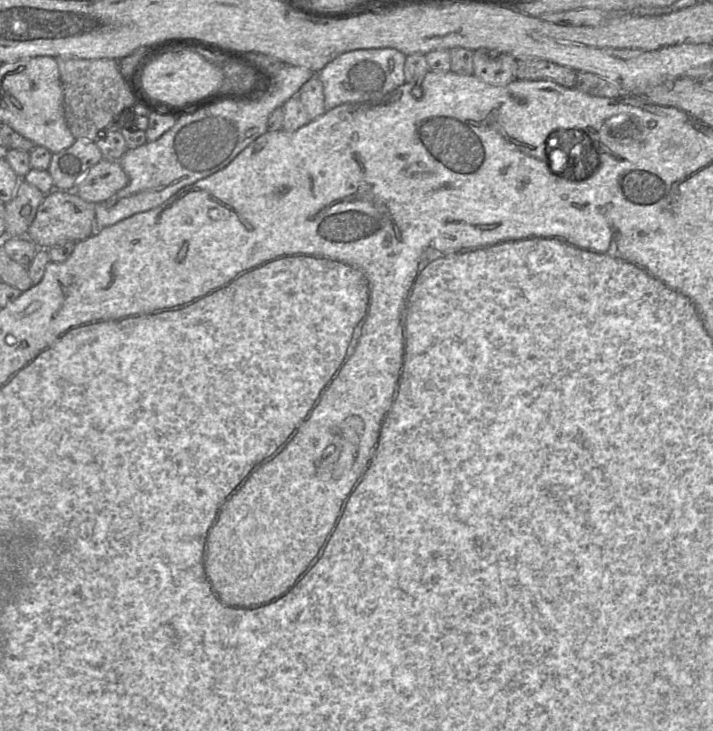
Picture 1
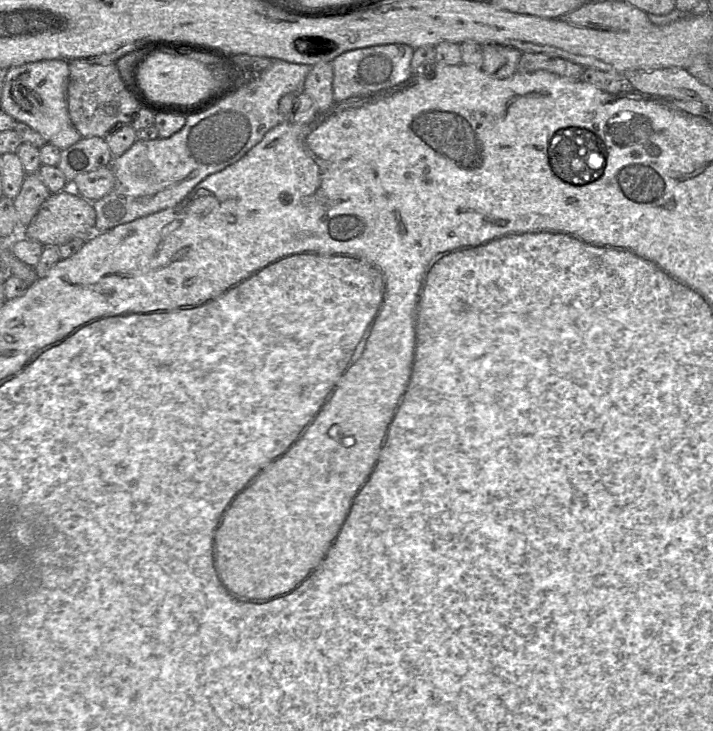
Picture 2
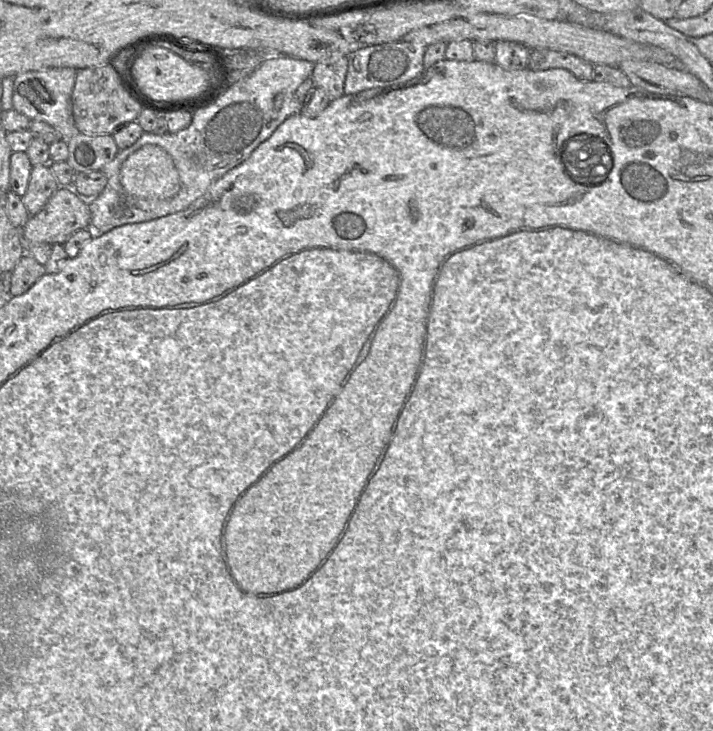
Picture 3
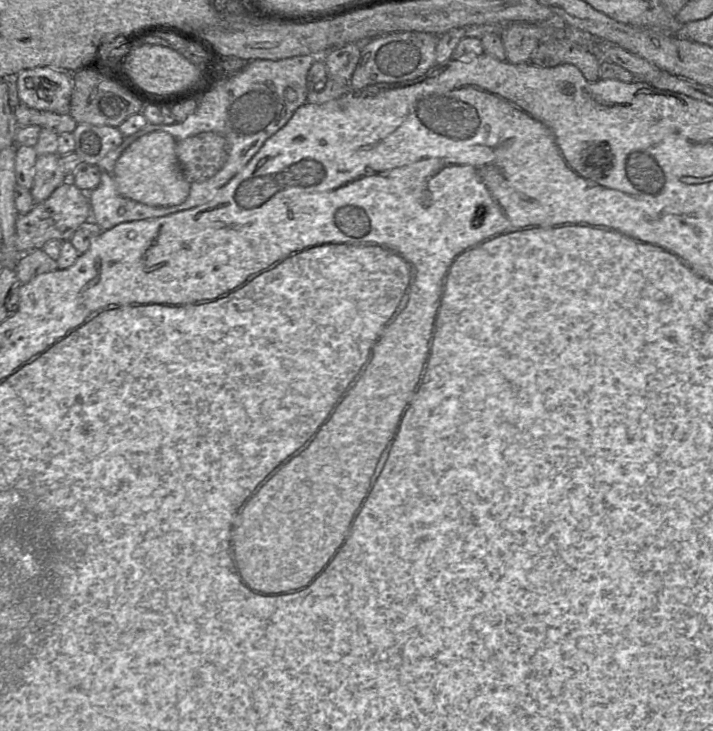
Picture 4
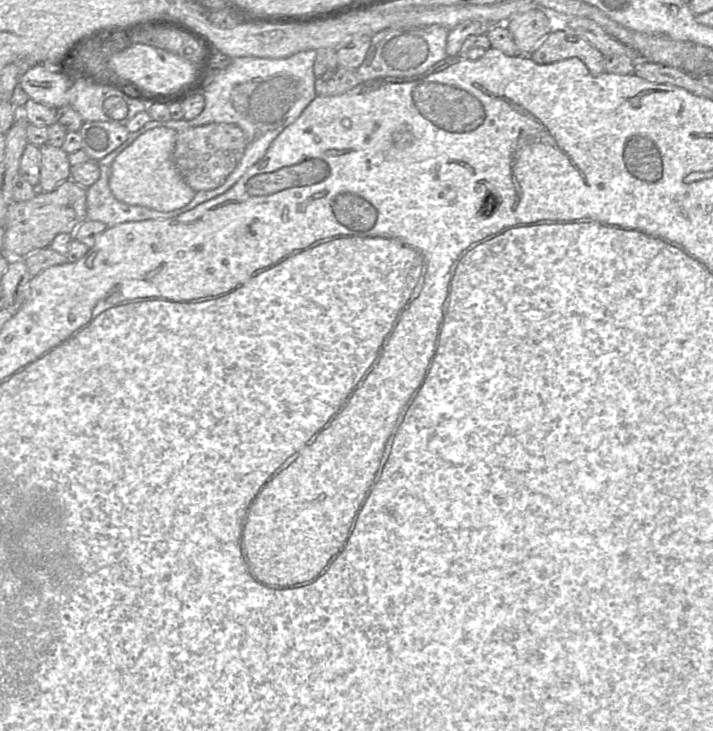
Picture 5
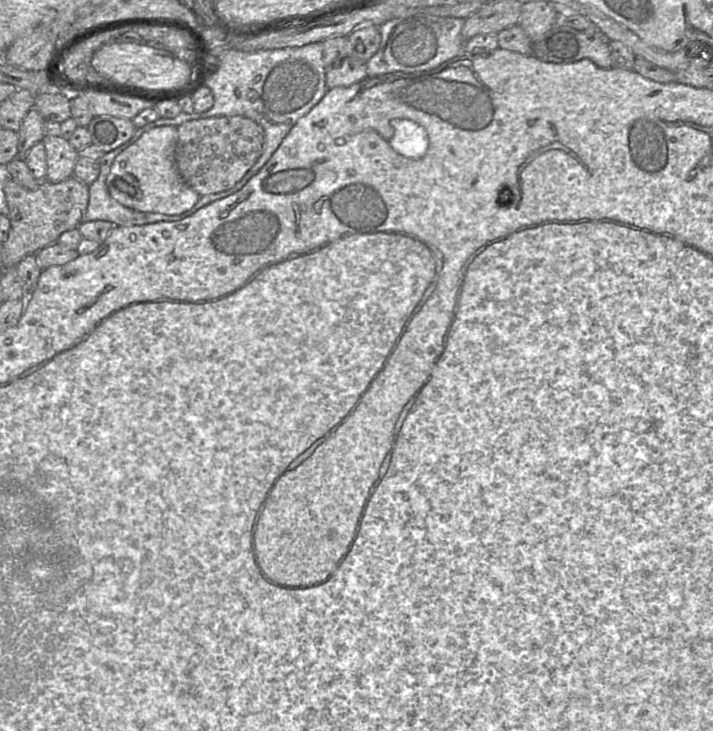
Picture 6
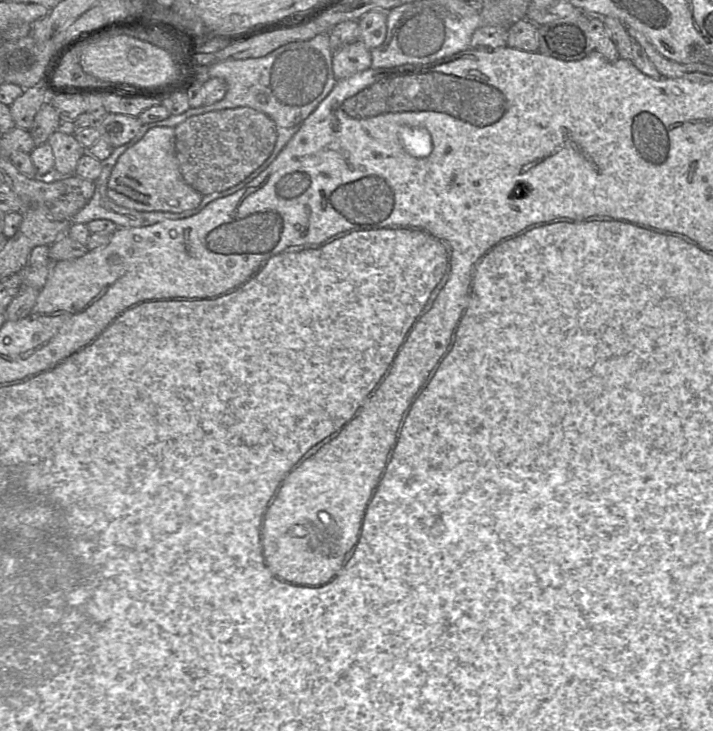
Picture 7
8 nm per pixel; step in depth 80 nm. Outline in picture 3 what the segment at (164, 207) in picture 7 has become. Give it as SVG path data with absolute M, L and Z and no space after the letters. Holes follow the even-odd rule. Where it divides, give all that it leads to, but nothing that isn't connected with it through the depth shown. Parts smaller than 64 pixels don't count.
M147 144L131 154L120 169L124 190L141 199L171 199L180 190L180 178L171 156L161 147Z

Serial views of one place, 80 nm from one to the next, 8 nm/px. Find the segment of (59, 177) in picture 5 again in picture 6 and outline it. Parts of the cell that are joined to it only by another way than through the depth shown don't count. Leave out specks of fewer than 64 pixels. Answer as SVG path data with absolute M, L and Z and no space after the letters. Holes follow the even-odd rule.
M45 136L42 140L46 150L46 181L58 183L73 176L78 151L61 136Z

